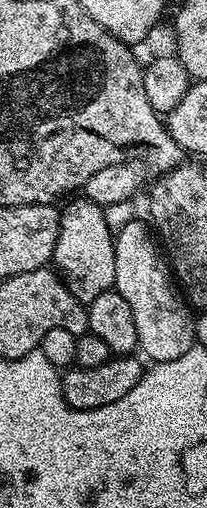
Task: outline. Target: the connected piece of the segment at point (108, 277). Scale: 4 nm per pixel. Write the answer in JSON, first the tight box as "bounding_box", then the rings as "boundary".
{"bounding_box":[52,198,115,304],"boundary":[[[79,198],[70,203],[66,208],[63,207],[59,215],[61,226],[58,229],[57,246],[54,249],[52,259],[53,265],[57,268],[66,287],[76,296],[78,302],[88,304],[100,296],[104,291],[113,289],[115,282],[115,248],[113,231],[110,230],[105,220],[103,207],[96,205],[85,198]]]}

